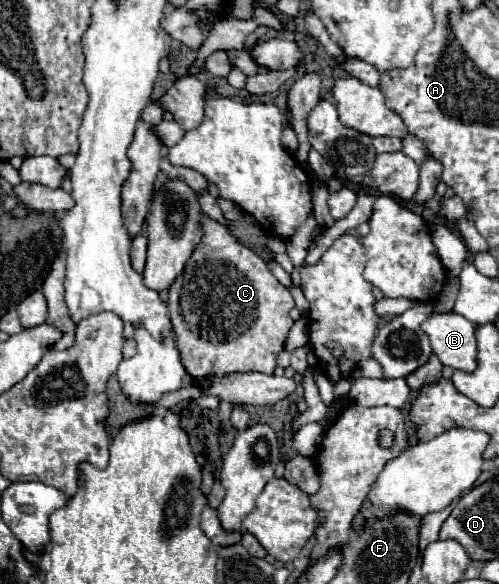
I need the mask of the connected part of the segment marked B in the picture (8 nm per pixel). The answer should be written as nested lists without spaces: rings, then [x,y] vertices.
[[[455,312],[431,314],[421,330],[429,336],[433,354],[443,366],[473,372],[477,368],[475,324]]]

